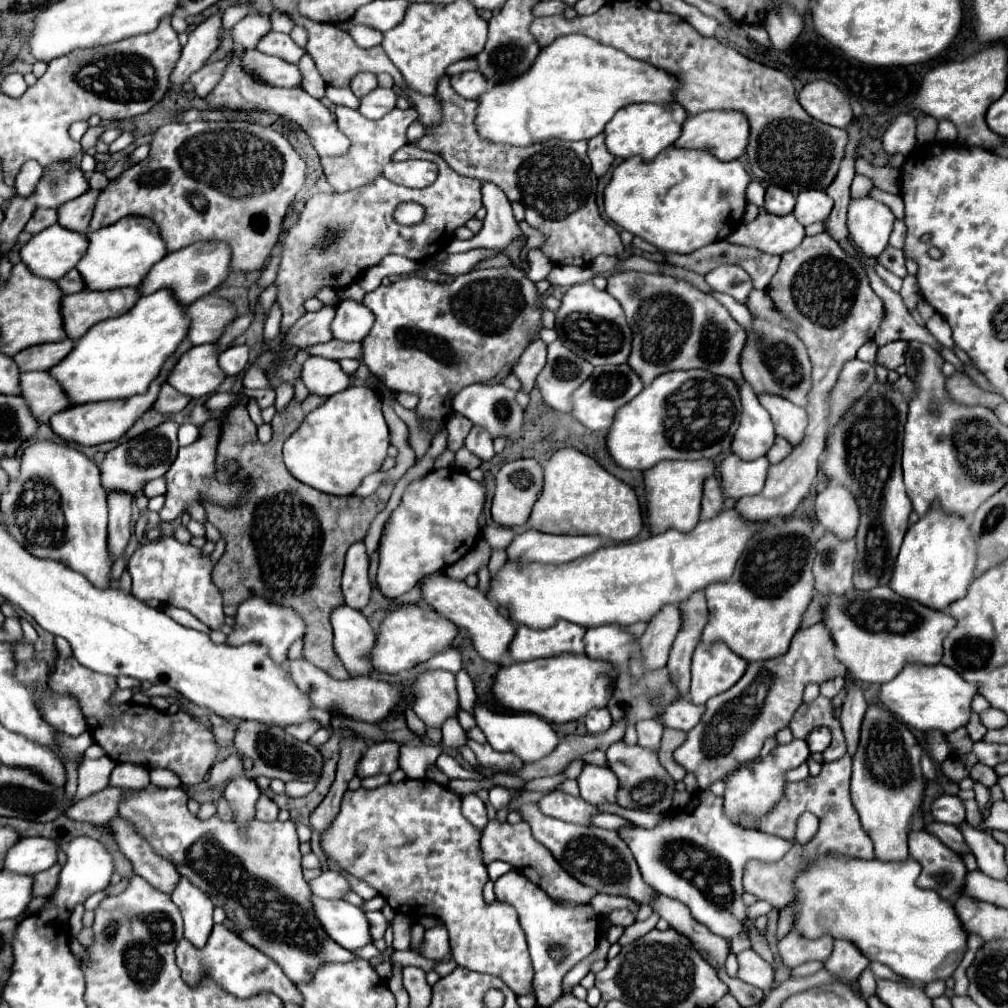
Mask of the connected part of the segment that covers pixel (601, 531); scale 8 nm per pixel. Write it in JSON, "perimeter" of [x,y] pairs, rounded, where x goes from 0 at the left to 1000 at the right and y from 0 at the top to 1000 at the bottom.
{"perimeter":[[[557,444],[549,448],[539,462],[539,476],[539,488],[533,494],[525,514],[525,520],[531,526],[559,530],[557,522],[564,522],[568,524],[566,528],[592,530],[608,538],[622,538],[634,530],[638,516],[630,488],[578,448],[570,444]]]}

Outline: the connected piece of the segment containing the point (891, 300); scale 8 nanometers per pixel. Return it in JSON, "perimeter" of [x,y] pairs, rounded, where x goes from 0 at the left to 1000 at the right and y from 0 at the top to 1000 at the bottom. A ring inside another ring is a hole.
{"perimeter":[[[858,264],[860,274],[864,276],[864,286],[868,288],[868,292],[876,298],[878,302],[878,317],[872,325],[872,329],[868,331],[868,341],[870,343],[878,343],[882,339],[888,337],[910,337],[916,341],[922,341],[924,345],[928,345],[930,349],[934,347],[934,341],[930,339],[930,335],[916,323],[912,323],[906,313],[900,310],[900,306],[896,304],[896,298],[890,290],[886,290],[884,286],[878,284],[878,280],[868,272],[868,268],[864,264]]]}

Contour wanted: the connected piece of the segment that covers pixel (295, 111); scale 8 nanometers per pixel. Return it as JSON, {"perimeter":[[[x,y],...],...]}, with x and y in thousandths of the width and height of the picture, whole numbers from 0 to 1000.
{"perimeter":[[[233,48],[233,58],[229,58],[229,62],[225,63],[221,77],[201,97],[209,107],[275,113],[275,115],[295,123],[307,135],[307,139],[316,155],[336,155],[336,153],[344,151],[346,139],[336,131],[324,105],[320,105],[316,99],[309,97],[301,87],[273,87],[273,85],[265,85],[263,81],[253,81],[253,77],[241,73],[241,65],[237,65],[237,62],[241,62],[241,54],[243,54],[241,48]]]}

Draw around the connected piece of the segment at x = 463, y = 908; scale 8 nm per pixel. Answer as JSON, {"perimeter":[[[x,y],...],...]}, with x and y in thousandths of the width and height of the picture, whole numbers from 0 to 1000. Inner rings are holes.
{"perimeter":[[[422,772],[382,778],[372,784],[344,784],[336,808],[318,829],[318,841],[322,849],[334,855],[342,865],[370,879],[394,907],[402,907],[408,913],[416,913],[420,909],[436,911],[445,925],[449,940],[447,948],[455,958],[495,968],[511,986],[523,986],[529,984],[529,960],[521,927],[509,899],[495,893],[483,897],[479,891],[479,879],[485,869],[477,851],[475,831],[477,823],[467,819],[467,815],[457,808],[457,790],[447,786],[443,780]]]}

